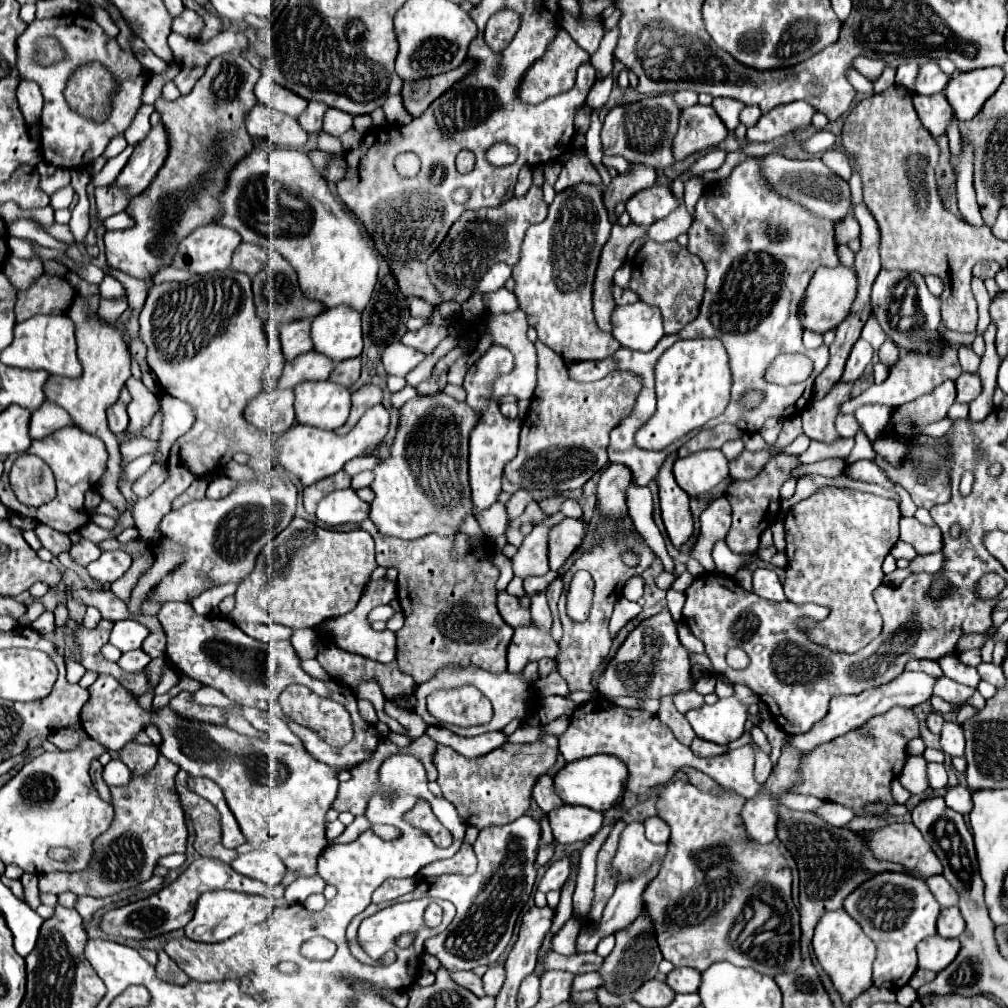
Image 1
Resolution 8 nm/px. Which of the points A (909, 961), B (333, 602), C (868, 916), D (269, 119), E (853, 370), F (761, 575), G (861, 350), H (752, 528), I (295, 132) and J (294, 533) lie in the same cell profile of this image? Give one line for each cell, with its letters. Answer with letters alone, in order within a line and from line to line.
A C
B J
D I
E G
F
H

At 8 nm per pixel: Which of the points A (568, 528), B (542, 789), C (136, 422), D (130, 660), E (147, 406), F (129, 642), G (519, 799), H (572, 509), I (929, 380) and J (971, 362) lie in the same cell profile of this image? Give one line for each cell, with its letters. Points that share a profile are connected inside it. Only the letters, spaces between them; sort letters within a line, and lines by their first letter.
A
B
C E
D
F
G
H
I
J

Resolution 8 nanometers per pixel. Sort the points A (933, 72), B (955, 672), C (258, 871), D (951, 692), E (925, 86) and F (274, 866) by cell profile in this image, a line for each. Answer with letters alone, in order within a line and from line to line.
A E
B
C F
D

